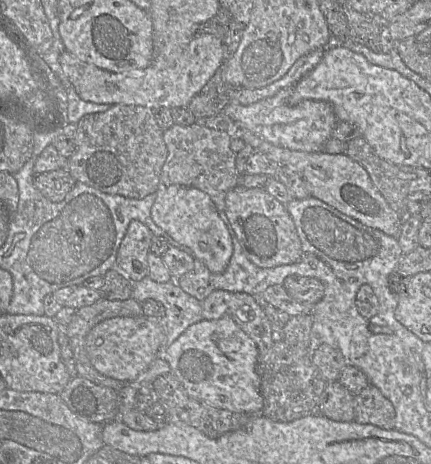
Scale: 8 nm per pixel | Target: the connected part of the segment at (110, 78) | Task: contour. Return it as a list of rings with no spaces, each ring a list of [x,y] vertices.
[[[211,34],[196,35],[184,50],[176,64],[158,70],[151,65],[145,69],[112,73],[93,64],[80,61],[64,51],[59,62],[78,96],[86,102],[109,105],[143,106],[158,108],[187,108],[192,98],[206,85],[226,59],[224,43]]]

